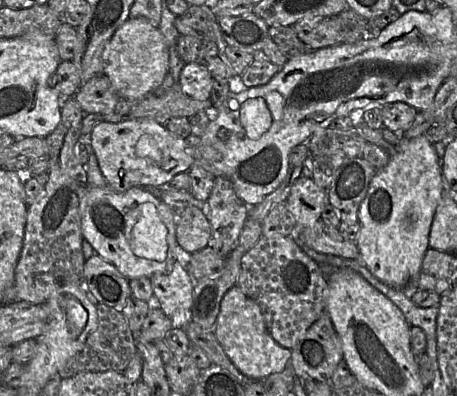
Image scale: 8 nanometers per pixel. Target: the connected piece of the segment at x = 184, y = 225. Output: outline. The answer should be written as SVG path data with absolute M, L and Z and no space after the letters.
M188 206L177 217L177 242L185 251L192 254L206 248L210 236L210 222L199 206Z

